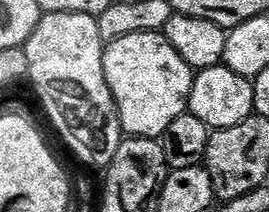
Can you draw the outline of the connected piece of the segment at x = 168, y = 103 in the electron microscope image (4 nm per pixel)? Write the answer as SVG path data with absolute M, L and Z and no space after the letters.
M158 32L126 34L126 38L111 41L104 49L104 73L106 82L116 100L116 109L120 115L120 127L129 137L154 140L163 137L165 130L174 122L174 118L188 112L188 99L192 89L194 69L170 46L168 39Z

